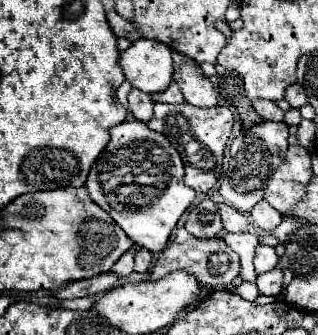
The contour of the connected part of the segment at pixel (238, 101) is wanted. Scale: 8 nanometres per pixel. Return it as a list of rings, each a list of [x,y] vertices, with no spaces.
[[[225,73],[225,75],[213,75],[211,83],[217,93],[217,101],[223,107],[235,107],[239,117],[241,117],[241,127],[249,129],[253,125],[259,125],[263,121],[261,115],[255,113],[251,107],[251,101],[247,95],[243,95],[243,87],[239,81],[239,75],[235,73]]]

